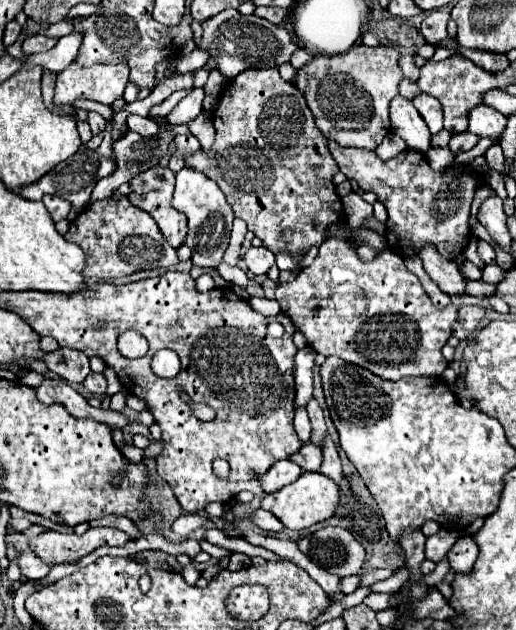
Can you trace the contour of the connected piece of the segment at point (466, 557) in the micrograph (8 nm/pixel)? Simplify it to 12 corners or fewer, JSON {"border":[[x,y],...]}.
{"border":[[470,536],[458,538],[448,552],[454,572],[470,572],[478,546]]}

